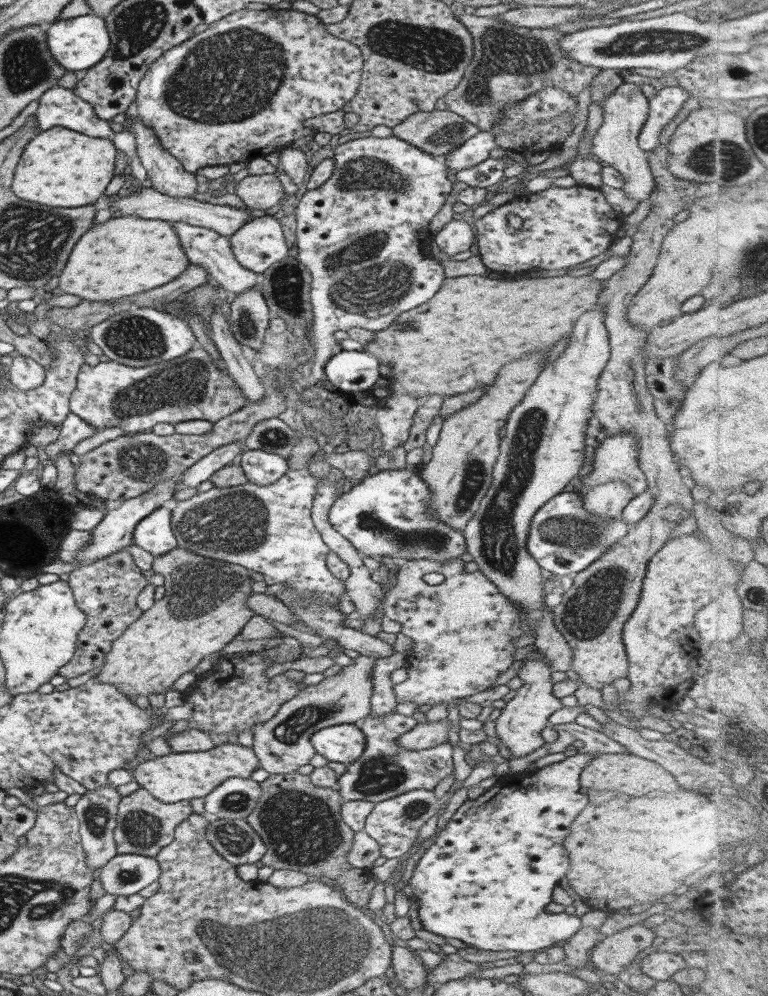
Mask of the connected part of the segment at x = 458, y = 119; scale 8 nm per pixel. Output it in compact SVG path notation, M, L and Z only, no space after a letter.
M448 109L415 112L393 128L398 138L434 156L446 156L478 132L476 125Z

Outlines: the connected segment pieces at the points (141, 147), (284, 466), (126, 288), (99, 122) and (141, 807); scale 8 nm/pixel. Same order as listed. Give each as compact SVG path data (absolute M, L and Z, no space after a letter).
M140 115L130 128L136 138L136 152L152 187L174 198L193 197L197 192L196 174L183 169L182 163L163 147L158 135L143 123Z
M244 450L240 456L248 483L258 486L268 486L288 472L288 461L279 454L264 452L263 450Z
M120 216L94 224L74 246L66 268L59 275L58 288L84 301L107 302L162 286L184 274L190 266L180 237L168 221Z
M60 86L48 89L42 94L34 116L40 130L48 130L58 125L86 136L112 140L115 134L110 122L98 118L88 102L72 92L72 89Z
M142 788L124 796L118 805L118 824L114 830L117 854L137 854L154 857L158 851L174 840L176 826L192 816L190 801L164 803Z

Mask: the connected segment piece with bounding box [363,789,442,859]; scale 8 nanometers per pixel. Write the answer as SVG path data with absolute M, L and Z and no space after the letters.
M416 789L375 803L372 812L366 818L363 830L378 842L381 856L387 859L399 858L410 850L422 826L437 814L441 806L442 802L434 795L433 790Z

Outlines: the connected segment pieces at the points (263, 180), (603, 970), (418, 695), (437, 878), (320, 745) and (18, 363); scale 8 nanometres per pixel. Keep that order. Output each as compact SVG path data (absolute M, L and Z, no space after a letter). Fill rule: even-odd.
M276 173L249 174L235 184L234 190L246 207L260 213L275 210L280 199L285 196L283 184Z
M641 923L606 936L597 943L592 949L590 965L602 975L614 975L627 969L634 957L650 947L656 937L652 928Z
M460 558L445 561L428 559L409 560L400 563L399 573L393 588L383 600L383 615L402 624L402 634L412 640L412 649L407 657L407 677L404 682L394 685L397 703L436 706L450 703L454 699L466 699L489 690L498 676L508 670L514 662L514 638L523 636L523 608L498 590L498 587L479 570L466 572ZM428 572L438 572L444 581L438 585L427 584L422 577Z
M577 752L568 753L568 757L563 762L550 764L545 768L532 772L522 772L512 777L502 777L490 789L485 790L478 798L471 800L466 799L464 803L456 810L450 821L440 830L434 843L426 849L423 857L418 861L413 877L409 883L402 889L410 900L411 895L415 895L419 900L419 919L423 928L428 932L444 936L446 938L458 938L466 944L472 944L480 950L507 951L507 952L539 952L543 948L554 947L562 944L571 936L578 932L582 926L581 918L570 916L567 913L550 913L546 912L546 906L552 902L552 892L559 886L560 880L566 876L570 870L570 861L568 860L567 850L564 850L564 839L570 836L572 822L580 811L588 804L588 795L580 793L581 783L579 776L581 772L590 765L592 755L578 754Z
M338 724L314 732L311 745L313 753L348 766L364 753L366 737L358 724Z
M21 355L14 357L12 364L6 367L10 382L20 390L32 390L42 386L46 373L41 364Z

